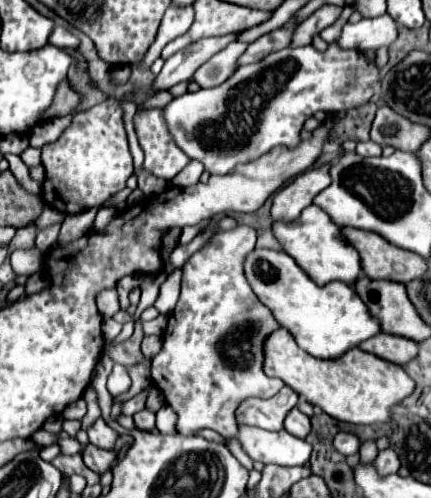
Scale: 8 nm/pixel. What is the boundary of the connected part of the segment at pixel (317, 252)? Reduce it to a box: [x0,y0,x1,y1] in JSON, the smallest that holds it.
[273,204,361,286]

